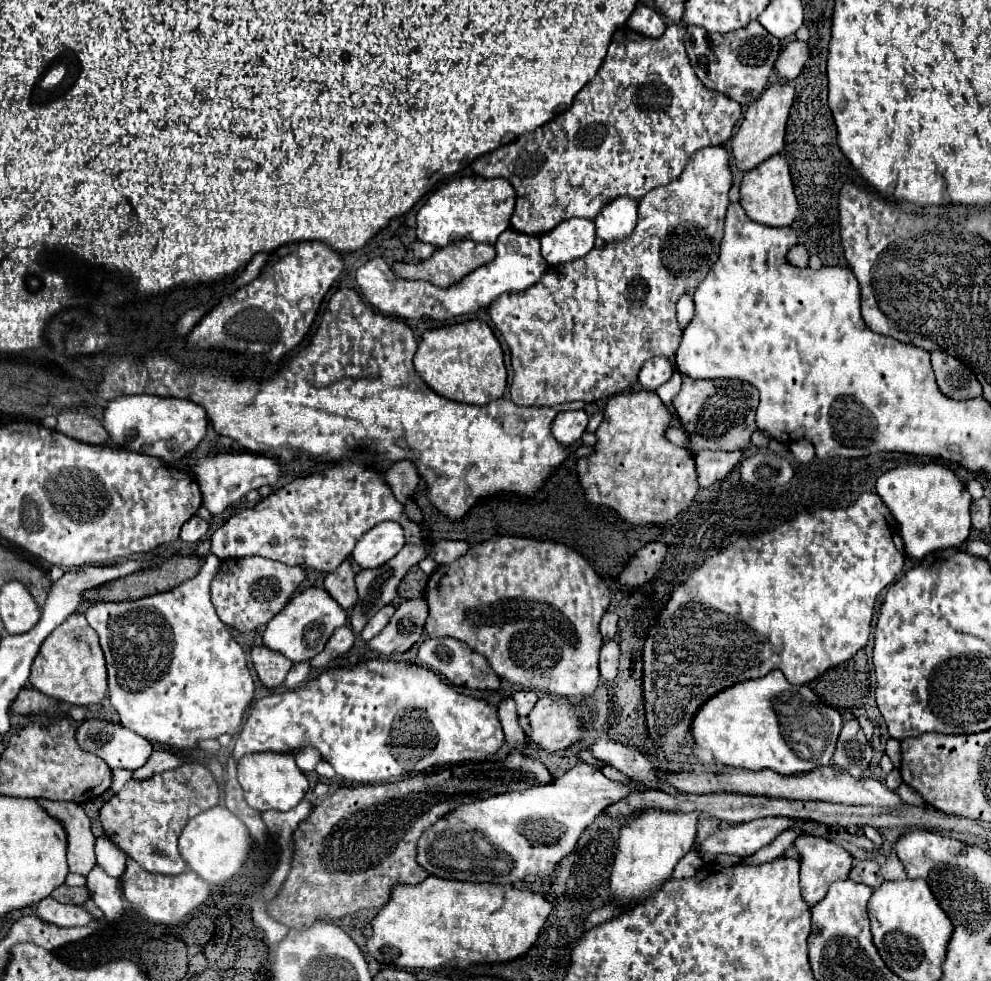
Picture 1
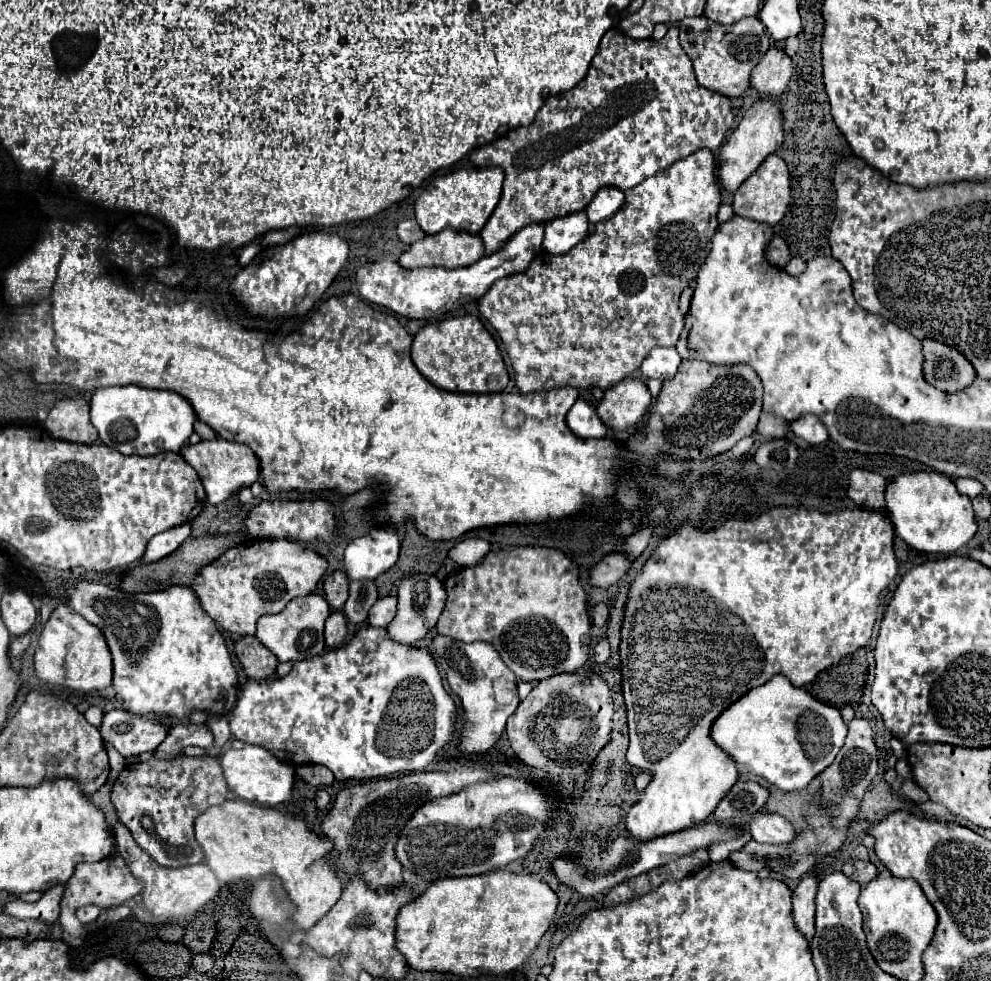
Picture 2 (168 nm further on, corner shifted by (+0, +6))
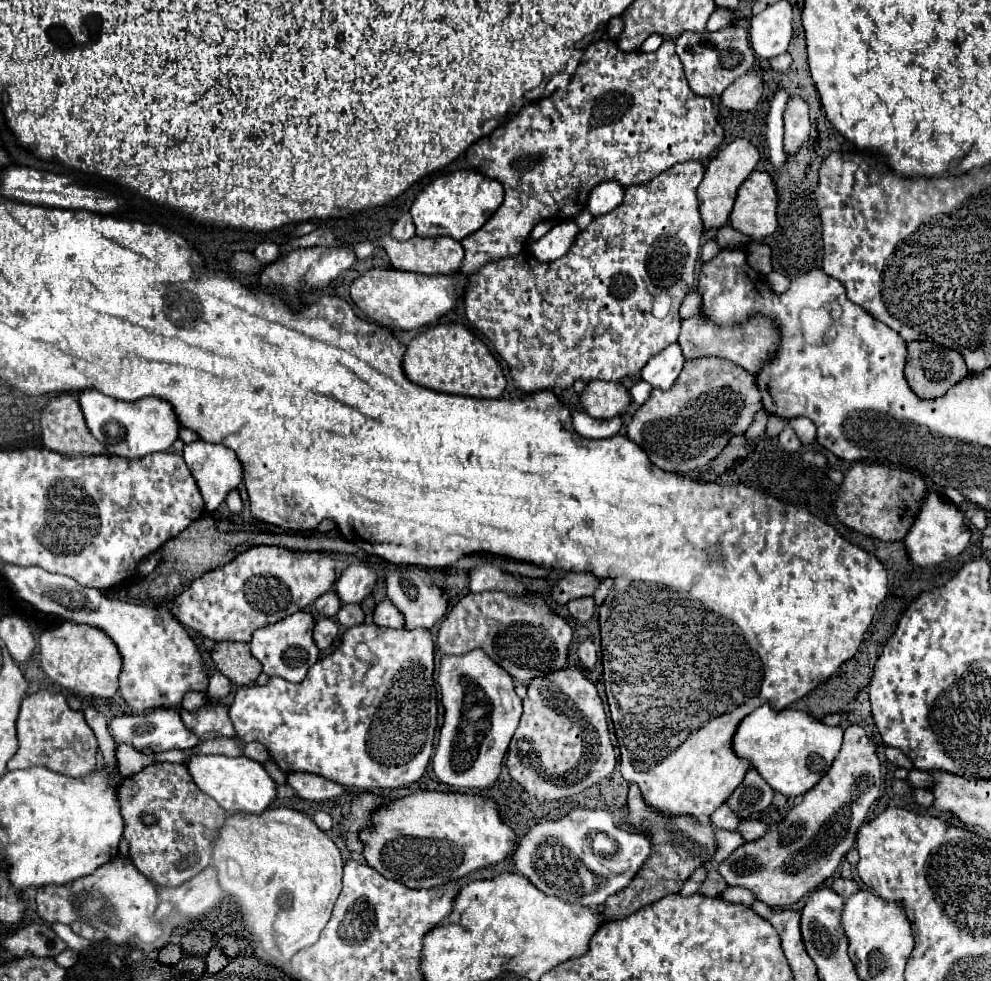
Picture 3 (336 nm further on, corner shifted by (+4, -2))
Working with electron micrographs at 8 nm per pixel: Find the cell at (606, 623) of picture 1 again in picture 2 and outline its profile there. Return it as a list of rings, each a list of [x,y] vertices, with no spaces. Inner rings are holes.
[[[604,602],[594,604],[594,606],[592,606],[592,622],[594,622],[596,626],[604,626],[606,620],[608,620],[608,608],[606,608],[606,604],[604,604]]]

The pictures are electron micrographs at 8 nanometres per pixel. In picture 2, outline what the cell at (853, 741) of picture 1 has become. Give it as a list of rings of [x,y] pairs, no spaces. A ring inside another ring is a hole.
[[[854,718],[848,724],[848,736],[836,760],[818,776],[820,780],[818,800],[802,808],[806,826],[796,830],[792,842],[780,846],[764,846],[756,844],[756,840],[750,840],[740,852],[730,854],[732,864],[748,872],[760,872],[762,868],[770,868],[770,872],[774,872],[782,880],[800,880],[802,876],[814,872],[826,856],[842,848],[844,840],[848,838],[848,826],[856,818],[864,792],[874,782],[876,774],[878,774],[878,748],[872,738],[872,728],[866,720]]]

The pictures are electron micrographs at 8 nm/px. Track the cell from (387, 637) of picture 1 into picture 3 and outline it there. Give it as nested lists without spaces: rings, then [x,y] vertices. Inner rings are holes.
[[[390,570],[386,576],[386,588],[388,588],[388,598],[392,604],[402,612],[404,616],[404,630],[416,630],[416,628],[426,628],[430,630],[448,610],[448,602],[442,596],[442,590],[438,584],[432,580],[426,580],[420,570]]]

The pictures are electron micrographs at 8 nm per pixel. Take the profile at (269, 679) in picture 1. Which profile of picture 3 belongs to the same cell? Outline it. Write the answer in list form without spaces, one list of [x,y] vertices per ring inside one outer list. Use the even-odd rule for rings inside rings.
[[[220,642],[212,650],[216,668],[238,686],[250,686],[262,674],[260,660],[254,658],[246,642]]]

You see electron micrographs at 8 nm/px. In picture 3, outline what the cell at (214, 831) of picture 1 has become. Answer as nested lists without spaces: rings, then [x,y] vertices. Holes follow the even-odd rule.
[[[272,808],[264,814],[230,814],[212,838],[212,866],[218,874],[220,888],[232,896],[244,914],[250,932],[260,940],[264,950],[288,962],[298,950],[312,946],[336,904],[342,890],[342,854],[328,834],[324,834],[308,816],[290,808]]]

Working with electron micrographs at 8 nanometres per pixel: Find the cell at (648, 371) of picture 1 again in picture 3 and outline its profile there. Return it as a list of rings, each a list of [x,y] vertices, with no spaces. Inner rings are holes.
[[[678,342],[670,344],[660,354],[652,356],[652,360],[648,360],[648,364],[640,372],[642,380],[646,380],[648,384],[652,384],[654,388],[668,390],[668,388],[672,388],[674,380],[678,378],[684,360],[686,358],[684,358],[682,348],[678,346]]]

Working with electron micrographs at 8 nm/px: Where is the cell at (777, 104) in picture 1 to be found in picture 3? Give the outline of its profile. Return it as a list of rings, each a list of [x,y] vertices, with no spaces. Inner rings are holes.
[[[736,138],[730,142],[724,150],[720,150],[706,166],[706,176],[698,186],[698,200],[700,200],[700,214],[704,218],[706,228],[720,228],[728,222],[730,210],[736,200],[736,192],[740,184],[754,172],[756,164],[760,160],[758,148],[748,138]]]

